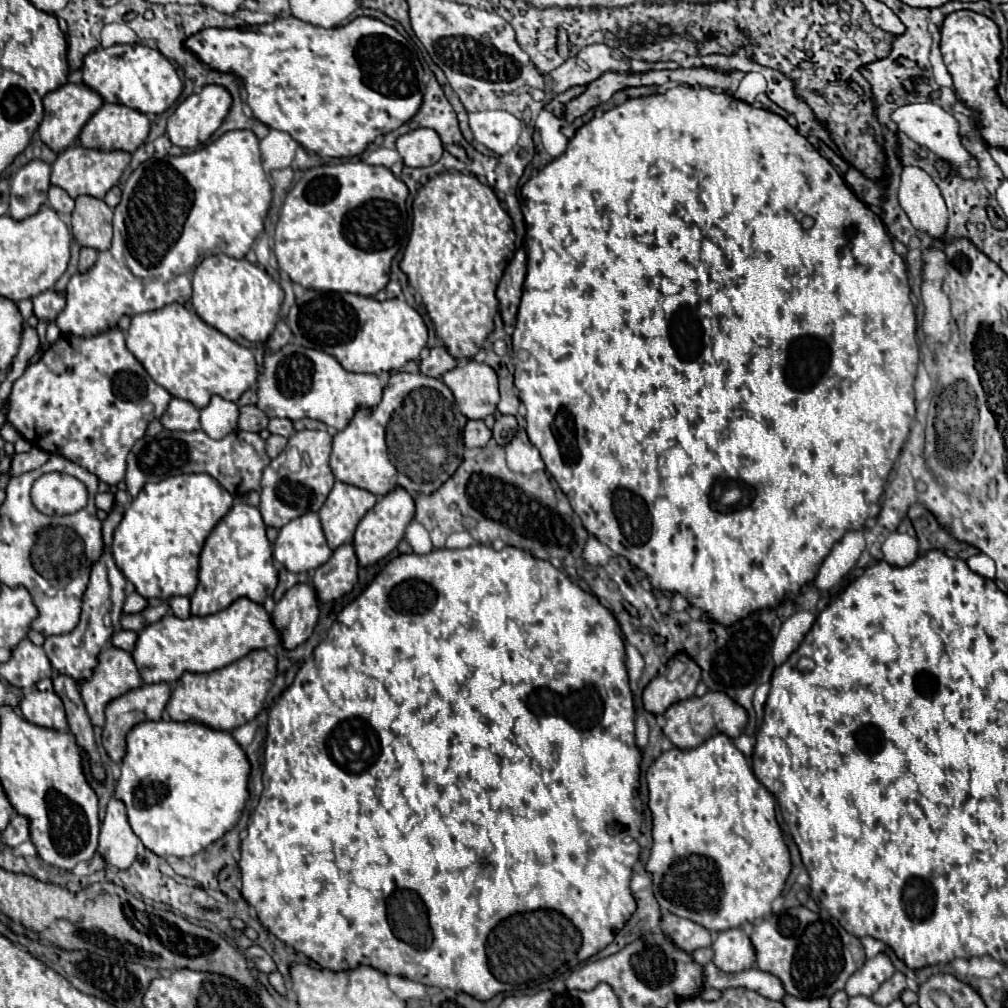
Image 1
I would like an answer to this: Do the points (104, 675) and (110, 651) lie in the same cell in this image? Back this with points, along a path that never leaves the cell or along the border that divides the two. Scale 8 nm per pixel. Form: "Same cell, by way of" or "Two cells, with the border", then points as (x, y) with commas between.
Same cell, by way of (100, 673)

